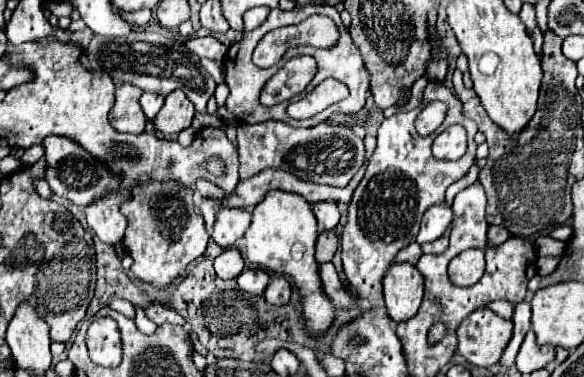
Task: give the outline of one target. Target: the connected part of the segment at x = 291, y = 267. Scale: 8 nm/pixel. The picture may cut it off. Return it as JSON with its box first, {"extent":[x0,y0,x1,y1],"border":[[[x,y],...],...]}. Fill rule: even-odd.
{"extent":[245,191,335,337],"border":[[[269,191],[255,207],[253,221],[245,233],[247,259],[253,265],[265,267],[295,281],[295,287],[301,295],[305,331],[309,337],[323,337],[335,319],[335,305],[325,295],[319,277],[319,263],[315,261],[317,233],[317,219],[311,211],[311,205],[305,201],[305,197],[287,191]]]}

